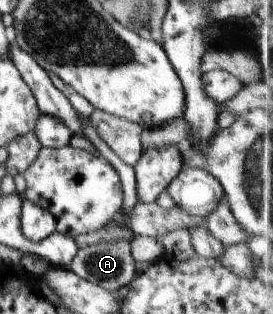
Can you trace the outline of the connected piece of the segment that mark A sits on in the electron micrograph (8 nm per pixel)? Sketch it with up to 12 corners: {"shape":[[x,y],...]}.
{"shape":[[130,243],[78,249],[69,269],[117,292],[137,271]]}

